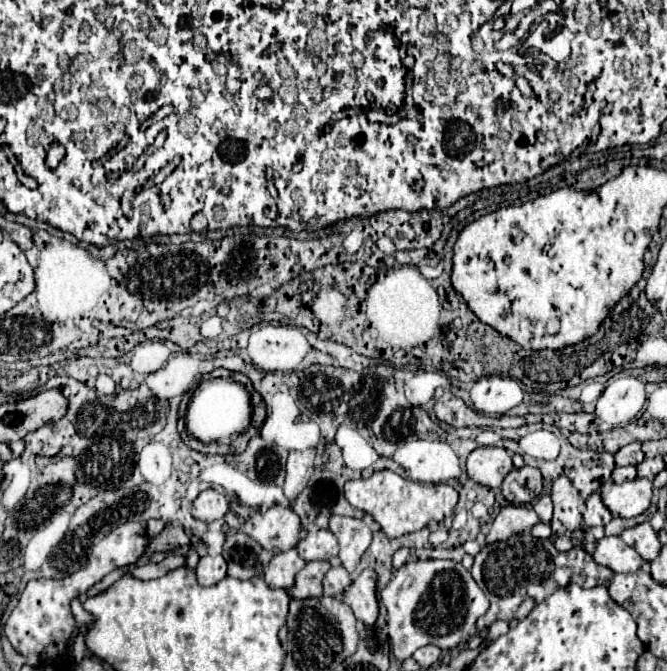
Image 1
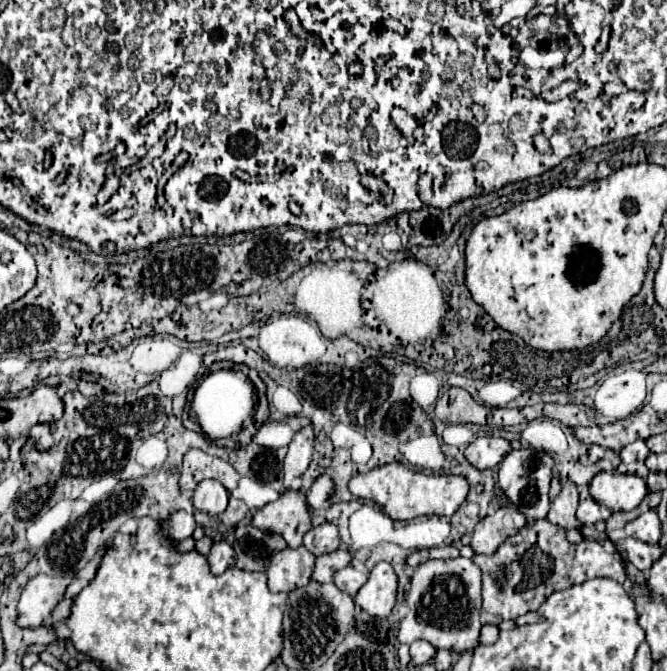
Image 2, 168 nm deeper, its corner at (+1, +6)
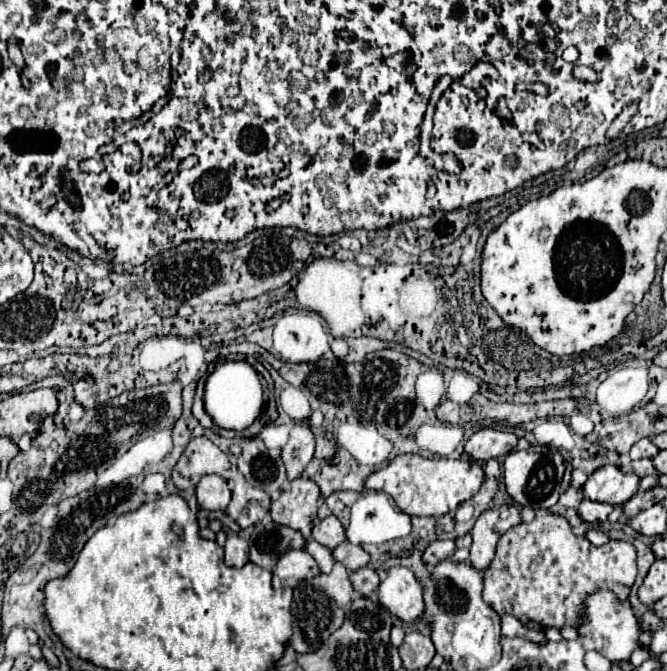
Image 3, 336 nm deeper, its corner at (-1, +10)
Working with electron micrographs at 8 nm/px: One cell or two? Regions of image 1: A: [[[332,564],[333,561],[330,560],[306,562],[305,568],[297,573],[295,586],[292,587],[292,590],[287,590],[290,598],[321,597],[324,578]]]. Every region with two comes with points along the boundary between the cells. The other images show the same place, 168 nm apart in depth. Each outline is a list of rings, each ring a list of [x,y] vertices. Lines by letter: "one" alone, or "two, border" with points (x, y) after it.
A: one

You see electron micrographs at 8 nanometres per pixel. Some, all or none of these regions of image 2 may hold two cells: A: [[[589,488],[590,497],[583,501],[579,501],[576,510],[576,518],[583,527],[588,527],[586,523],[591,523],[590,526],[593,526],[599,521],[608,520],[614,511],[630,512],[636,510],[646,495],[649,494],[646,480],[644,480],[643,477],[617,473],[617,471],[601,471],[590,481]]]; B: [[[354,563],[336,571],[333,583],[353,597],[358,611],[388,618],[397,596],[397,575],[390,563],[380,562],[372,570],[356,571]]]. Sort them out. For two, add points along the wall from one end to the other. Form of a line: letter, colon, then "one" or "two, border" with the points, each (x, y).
A: two, border (590, 496), (602, 504), (613, 511)
B: two, border (368, 571), (366, 574), (367, 578), (359, 587), (354, 597)

